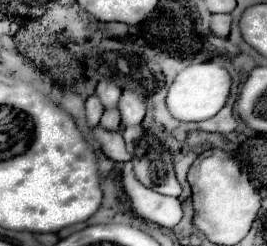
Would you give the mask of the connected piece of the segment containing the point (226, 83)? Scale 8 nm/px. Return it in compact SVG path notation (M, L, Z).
M214 61L196 63L178 73L176 81L172 83L168 91L166 103L168 103L170 113L180 121L204 121L204 119L214 117L226 105L230 87L232 87L232 77L222 65Z

